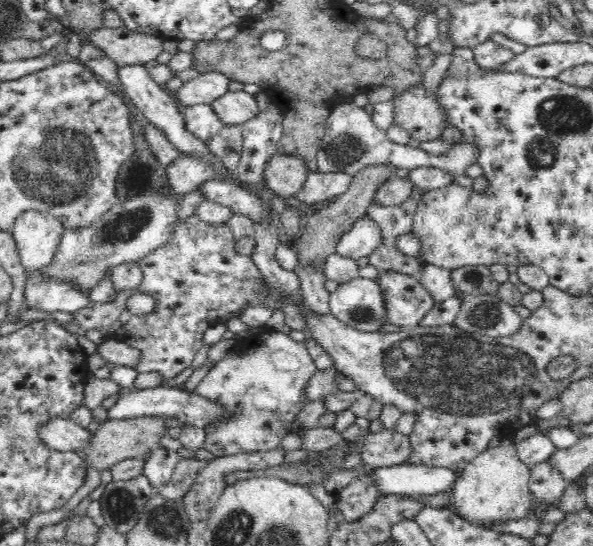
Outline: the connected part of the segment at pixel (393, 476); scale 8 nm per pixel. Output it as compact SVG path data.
M402 463L399 465L375 468L370 476L381 496L441 494L452 490L458 472L427 465Z

